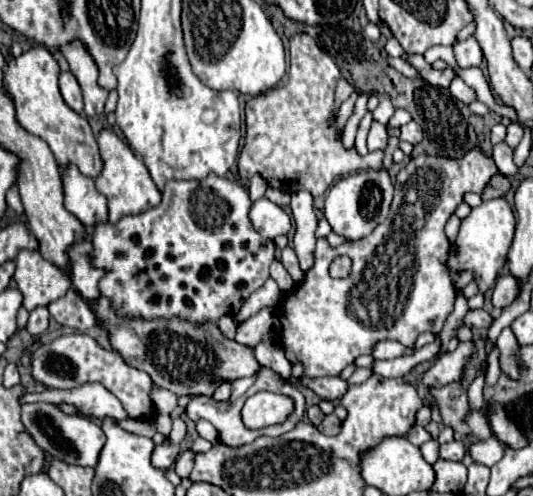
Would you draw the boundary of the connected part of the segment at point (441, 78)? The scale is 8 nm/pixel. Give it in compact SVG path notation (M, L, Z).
M404 53L404 59L420 71L420 75L424 77L424 81L428 81L428 83L432 83L432 85L438 85L438 87L448 89L450 81L456 77L456 71L454 71L454 69L444 69L444 71L432 69L432 67L424 61L422 55L410 55L410 53Z

